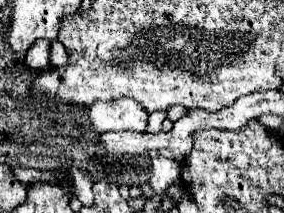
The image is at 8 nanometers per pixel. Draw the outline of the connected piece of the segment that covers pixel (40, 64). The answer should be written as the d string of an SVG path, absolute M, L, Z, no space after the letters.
M38 39L34 41L34 45L28 49L26 53L26 69L34 69L34 71L42 71L48 67L48 51L50 51L50 41L46 39Z

